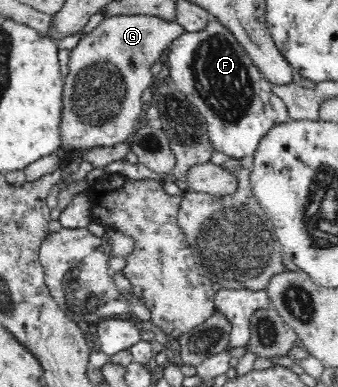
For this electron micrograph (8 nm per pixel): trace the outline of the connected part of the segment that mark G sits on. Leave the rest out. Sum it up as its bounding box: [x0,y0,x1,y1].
[56,16,185,162]

